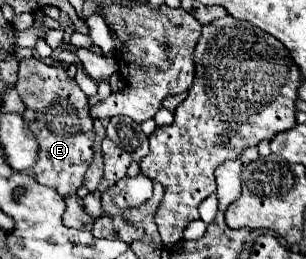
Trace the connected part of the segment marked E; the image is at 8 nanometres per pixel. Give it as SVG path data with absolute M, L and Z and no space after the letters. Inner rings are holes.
M23 58L19 66L17 92L25 102L25 120L39 142L39 158L33 166L35 180L43 186L55 188L63 196L75 194L83 182L89 164L93 162L93 118L89 118L87 96L75 80L67 78L65 68L47 66L37 58Z

